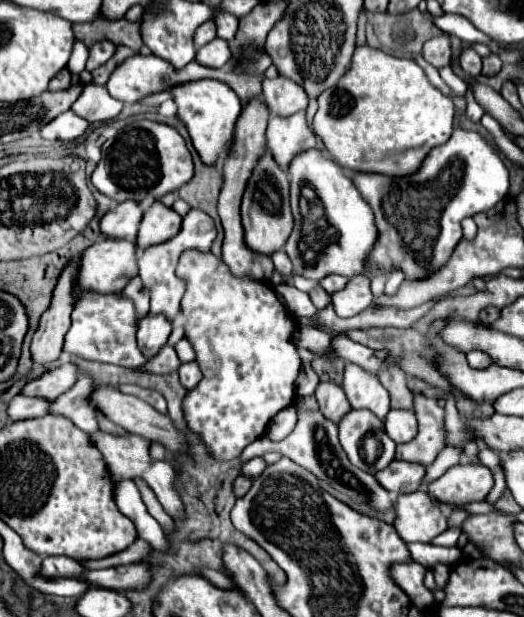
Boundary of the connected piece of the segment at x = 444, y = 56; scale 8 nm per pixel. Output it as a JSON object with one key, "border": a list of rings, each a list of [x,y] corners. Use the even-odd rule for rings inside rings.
{"border":[[[441,35],[437,39],[427,41],[427,45],[423,47],[423,59],[427,63],[431,63],[435,69],[441,69],[445,65],[451,63],[451,45],[449,45],[449,37]]]}

